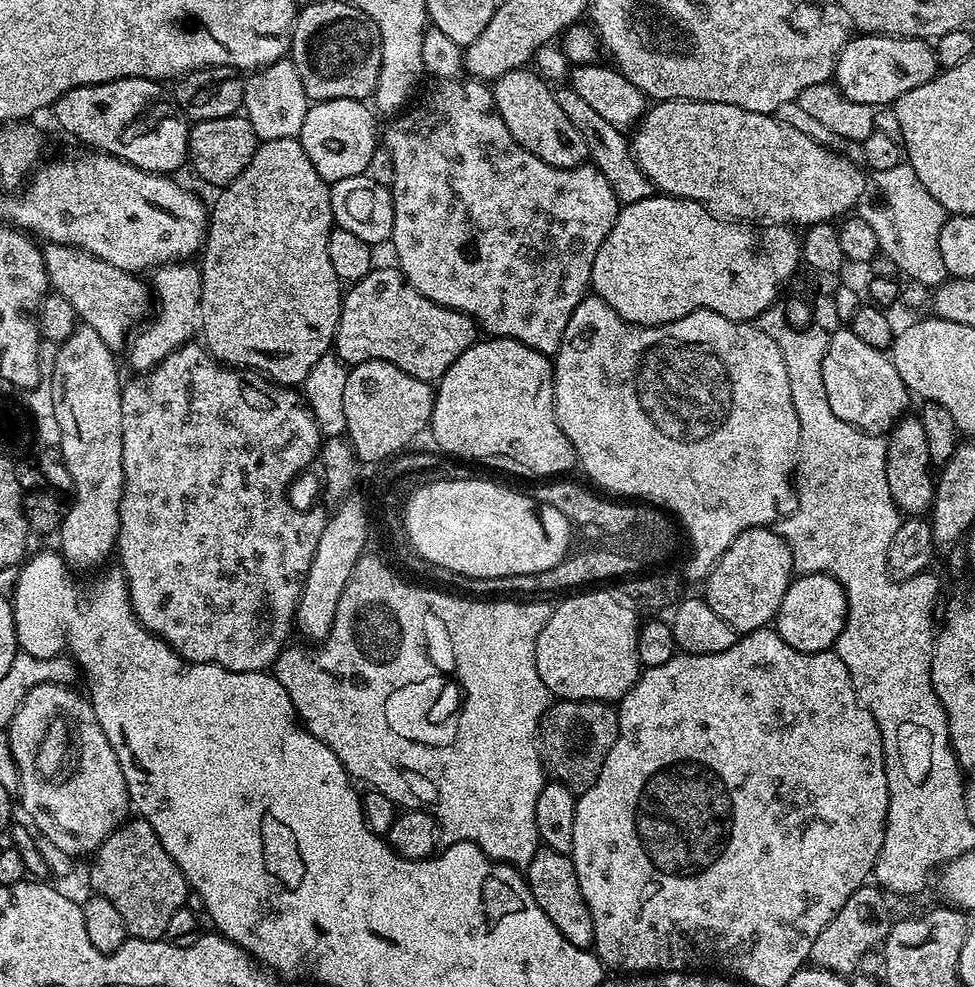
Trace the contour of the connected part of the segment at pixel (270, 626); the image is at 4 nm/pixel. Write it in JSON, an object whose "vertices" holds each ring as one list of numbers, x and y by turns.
{"vertices":[[189,342,183,344,178,350,174,350,168,355,162,363,154,365,154,367,143,374,137,375,136,380,132,380,123,385,120,397,122,398,122,470,124,471,124,493,122,494,122,502,120,503,120,533,116,539,116,552,120,561,118,567,124,574,125,580,128,581,128,597,132,603,132,609,136,615,136,619,140,621,140,625,148,629,149,632,160,636,172,649,174,649,183,660,190,660,193,664,217,664,231,672,262,672,271,669,279,660,281,652,284,651,289,643,288,635,294,632,294,621,296,618,296,607,300,605,300,595,304,589,306,582,306,574,310,570,310,562,314,562,314,550,318,550,318,538,322,538,322,530,326,519,326,512,315,506,304,511,295,509,288,500,289,485,300,473,311,469,317,463,322,443,322,433,316,415,312,413,312,409,308,407,303,395,295,387,292,386,268,386,272,388,263,388,260,384,255,384,252,380,247,380,243,371,237,370,235,367,221,364,207,347,200,342]]}

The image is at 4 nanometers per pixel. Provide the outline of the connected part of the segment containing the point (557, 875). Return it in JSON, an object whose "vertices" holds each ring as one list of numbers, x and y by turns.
{"vertices":[[540,847,526,866,526,879,530,894,534,894,534,902,538,902,538,906,542,906,542,914,546,914,546,918,558,926,562,938,566,938,566,942,574,942,574,946,579,948,591,949,596,943,594,918,590,918,590,910,582,898,571,855]]}

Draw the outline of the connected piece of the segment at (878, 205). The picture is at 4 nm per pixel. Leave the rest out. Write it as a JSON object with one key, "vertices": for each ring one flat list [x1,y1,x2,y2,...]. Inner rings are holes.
{"vertices":[[907,162,875,173,870,184,876,187,877,200,861,199,858,215,874,230,880,252,888,256,907,279,929,286,943,284,948,271,942,262,942,250,938,250,938,234,942,234,946,213,938,198,918,182,918,174,914,174]]}

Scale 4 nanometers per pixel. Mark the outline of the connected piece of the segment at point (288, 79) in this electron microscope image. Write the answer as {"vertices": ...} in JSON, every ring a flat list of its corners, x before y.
{"vertices":[[285,58,267,64,265,68,257,68,245,79,243,111,254,126,257,141,299,137,309,107,306,90,302,90,302,78,298,78,298,70,291,59]]}

